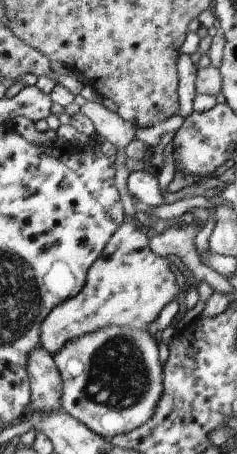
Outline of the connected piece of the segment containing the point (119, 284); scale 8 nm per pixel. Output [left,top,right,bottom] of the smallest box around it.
[39,222,177,354]

